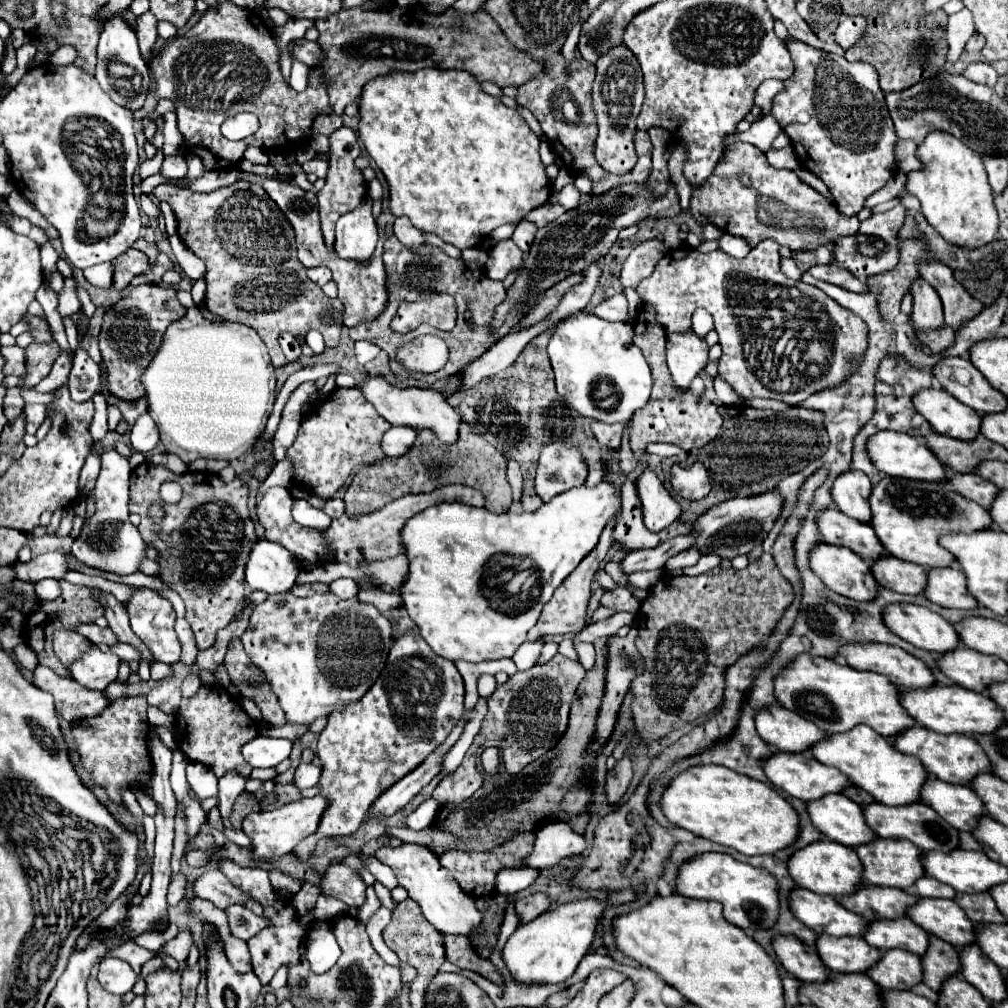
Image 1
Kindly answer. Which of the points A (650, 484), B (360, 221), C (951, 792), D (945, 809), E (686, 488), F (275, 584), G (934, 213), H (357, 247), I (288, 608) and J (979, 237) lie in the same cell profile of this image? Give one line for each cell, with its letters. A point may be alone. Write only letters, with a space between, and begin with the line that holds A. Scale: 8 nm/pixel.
A
B H
C D
E
F
G J
I

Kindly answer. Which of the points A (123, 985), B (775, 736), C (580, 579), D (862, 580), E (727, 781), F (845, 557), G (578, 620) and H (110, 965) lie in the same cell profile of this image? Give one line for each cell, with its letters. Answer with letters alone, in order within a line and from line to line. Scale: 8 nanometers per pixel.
A H
B
C G
D F
E

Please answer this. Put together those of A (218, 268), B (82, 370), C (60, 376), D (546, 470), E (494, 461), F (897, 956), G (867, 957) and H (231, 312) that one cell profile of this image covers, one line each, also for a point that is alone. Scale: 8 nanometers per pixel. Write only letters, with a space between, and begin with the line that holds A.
A H
B
C
D
E
F
G

